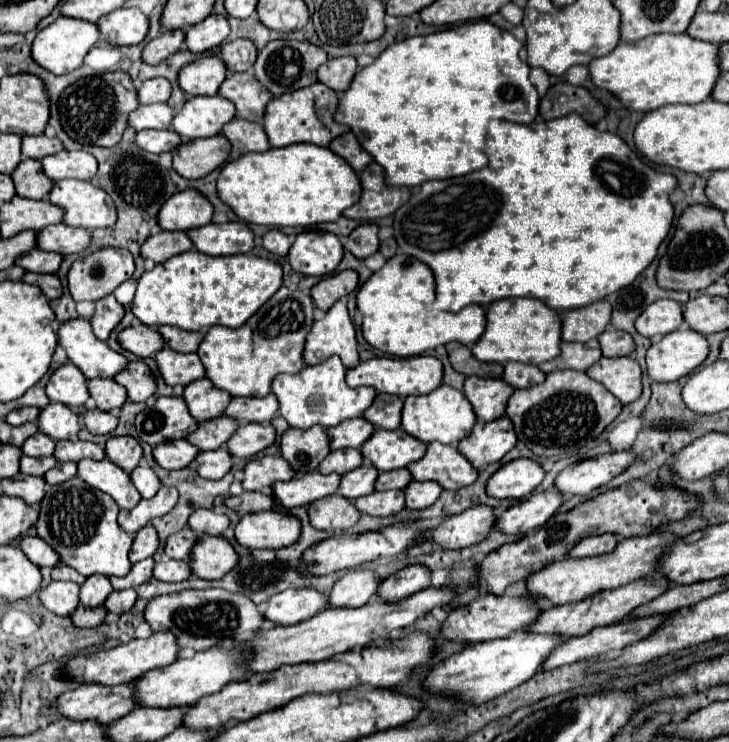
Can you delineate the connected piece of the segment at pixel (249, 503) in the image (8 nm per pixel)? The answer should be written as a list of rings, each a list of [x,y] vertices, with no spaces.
[[[244,492],[238,498],[228,498],[226,504],[240,514],[248,514],[248,512],[272,510],[274,508],[274,496],[266,496],[262,492]]]

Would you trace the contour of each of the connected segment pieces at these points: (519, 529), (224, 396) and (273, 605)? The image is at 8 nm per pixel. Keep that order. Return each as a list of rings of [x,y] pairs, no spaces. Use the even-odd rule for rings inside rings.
[[[554,490],[534,492],[522,504],[510,506],[496,520],[496,528],[506,534],[526,534],[530,528],[542,526],[564,502],[564,494]]]
[[[202,378],[186,386],[184,400],[188,404],[190,414],[198,422],[204,422],[204,420],[222,416],[232,396],[228,396],[228,392],[220,392],[220,388],[214,388],[214,384],[208,378]]]
[[[308,586],[308,588],[284,590],[272,596],[262,606],[262,612],[266,620],[272,620],[280,626],[290,626],[316,616],[316,612],[322,612],[326,606],[328,606],[328,594]]]

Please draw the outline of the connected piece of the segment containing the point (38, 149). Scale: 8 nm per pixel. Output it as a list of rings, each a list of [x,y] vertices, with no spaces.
[[[46,134],[40,136],[24,136],[22,138],[22,156],[42,160],[44,156],[56,154],[64,150],[64,144],[58,138],[48,138]]]

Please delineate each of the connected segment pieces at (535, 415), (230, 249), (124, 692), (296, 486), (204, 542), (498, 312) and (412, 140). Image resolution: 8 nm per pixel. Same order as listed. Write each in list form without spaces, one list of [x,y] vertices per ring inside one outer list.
[[[556,370],[556,372],[550,372],[542,384],[516,390],[508,402],[506,414],[514,424],[516,436],[522,438],[534,454],[538,454],[538,456],[570,456],[570,454],[578,452],[580,448],[584,448],[588,442],[596,440],[604,432],[604,428],[620,414],[620,410],[622,410],[620,400],[616,400],[616,396],[612,396],[612,392],[608,392],[600,382],[592,380],[586,372]]]
[[[244,222],[228,224],[206,224],[188,232],[194,246],[210,256],[228,256],[228,254],[246,254],[254,246],[254,234]]]
[[[78,684],[56,702],[62,716],[72,720],[98,720],[104,726],[120,720],[120,716],[132,712],[134,706],[132,684]]]
[[[312,472],[312,474],[304,474],[300,478],[292,478],[288,482],[276,482],[272,486],[276,500],[280,500],[280,504],[284,508],[296,508],[296,506],[308,506],[324,496],[336,494],[340,488],[340,474],[320,474],[320,472]]]
[[[202,536],[192,548],[190,566],[198,578],[216,580],[228,574],[236,566],[236,560],[240,558],[224,536]]]
[[[524,298],[524,300],[498,300],[490,304],[486,314],[486,332],[480,340],[472,346],[472,354],[480,362],[526,362],[526,364],[542,364],[556,356],[560,356],[560,342],[562,342],[562,316],[552,312],[540,300]]]
[[[470,22],[462,26],[454,26],[442,32],[434,32],[428,36],[412,36],[402,42],[396,42],[388,46],[370,66],[362,68],[354,80],[352,86],[340,94],[340,108],[336,112],[336,120],[350,126],[352,132],[358,136],[360,144],[364,146],[366,152],[374,156],[374,160],[386,170],[386,182],[390,186],[418,186],[428,180],[444,180],[444,178],[454,178],[454,176],[464,176],[468,172],[480,170],[488,163],[486,156],[486,138],[488,138],[488,124],[492,120],[508,120],[508,122],[518,122],[518,124],[532,124],[534,118],[538,116],[538,104],[540,96],[534,88],[534,84],[528,80],[530,66],[520,58],[520,50],[524,48],[524,42],[516,40],[508,30],[502,30],[490,22]]]

